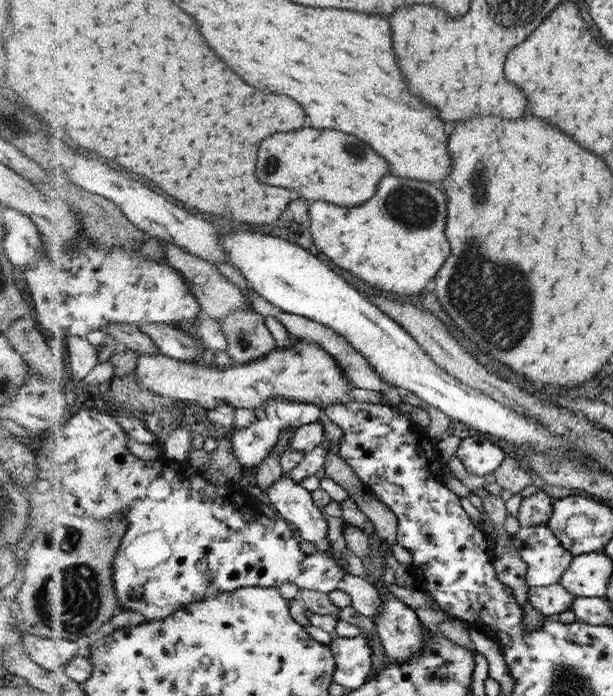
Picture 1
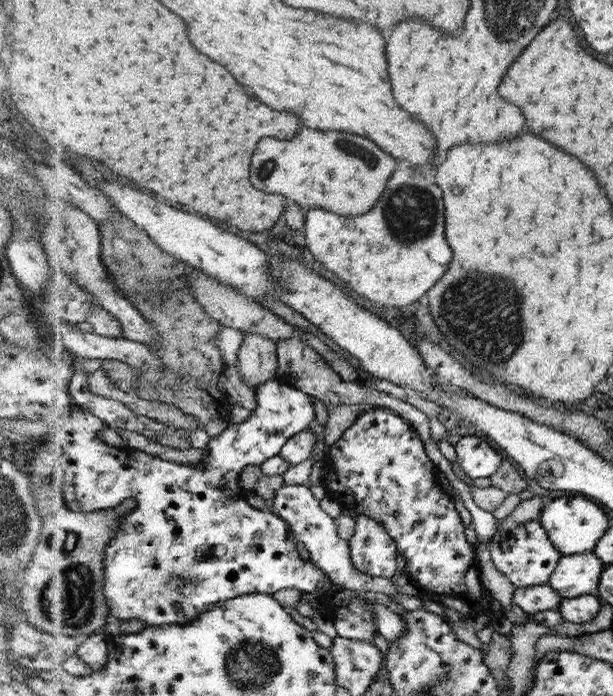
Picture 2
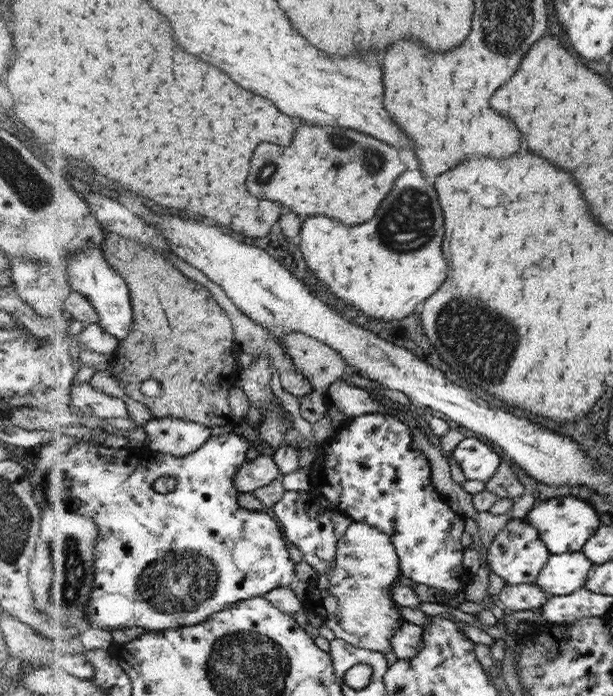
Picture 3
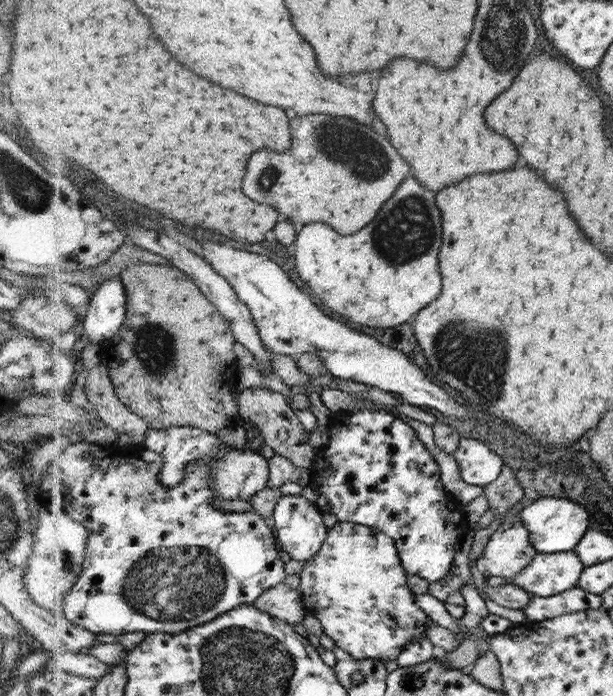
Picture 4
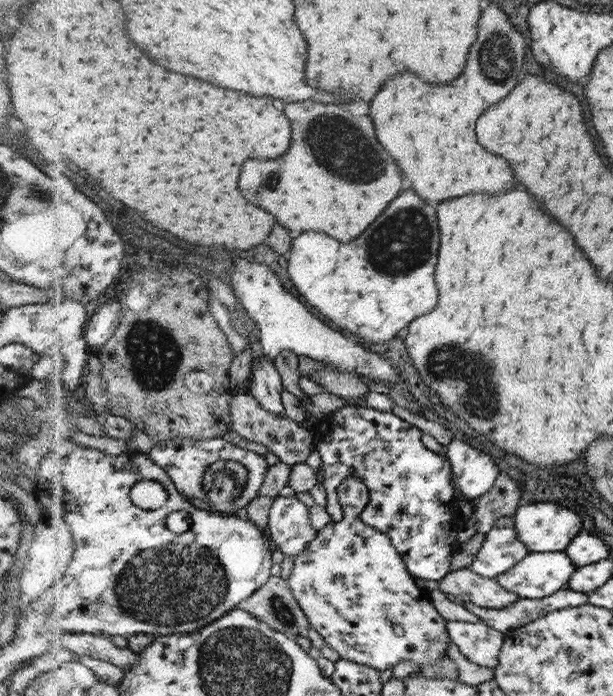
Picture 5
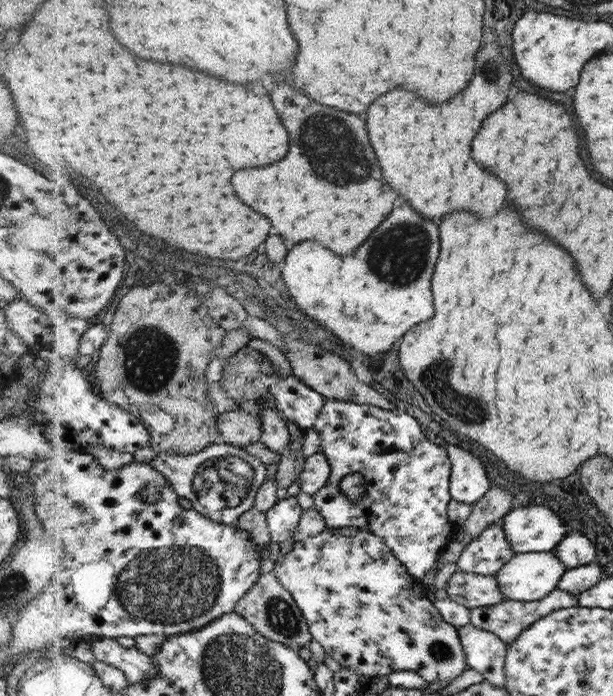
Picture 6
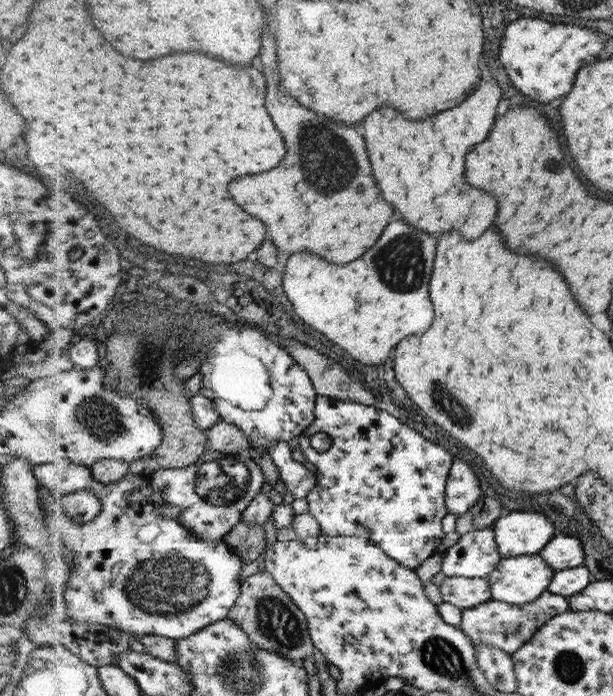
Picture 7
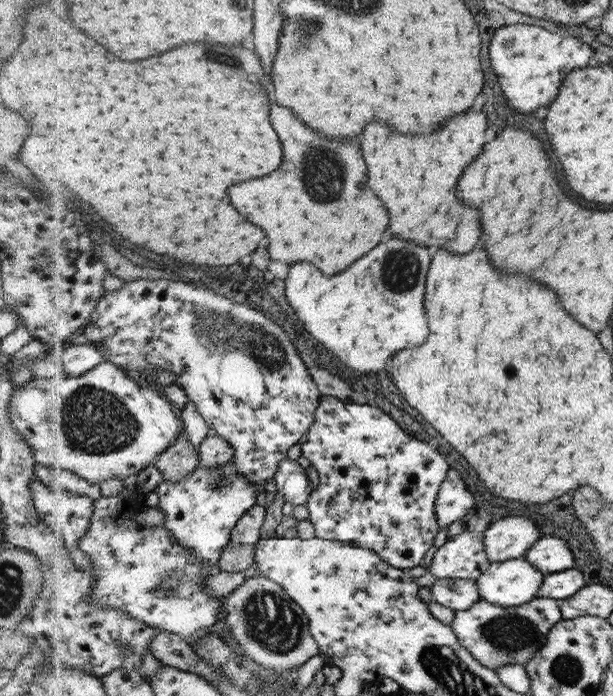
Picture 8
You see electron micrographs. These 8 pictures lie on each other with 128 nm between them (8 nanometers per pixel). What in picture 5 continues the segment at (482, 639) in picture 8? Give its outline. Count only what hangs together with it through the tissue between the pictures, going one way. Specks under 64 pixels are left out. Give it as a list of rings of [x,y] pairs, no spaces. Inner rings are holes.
[[[564,588],[554,595],[543,599],[519,598],[506,608],[482,608],[475,604],[461,602],[461,605],[481,618],[481,622],[500,632],[506,633],[512,629],[534,623],[550,612],[556,610],[583,606],[589,602],[589,595]]]

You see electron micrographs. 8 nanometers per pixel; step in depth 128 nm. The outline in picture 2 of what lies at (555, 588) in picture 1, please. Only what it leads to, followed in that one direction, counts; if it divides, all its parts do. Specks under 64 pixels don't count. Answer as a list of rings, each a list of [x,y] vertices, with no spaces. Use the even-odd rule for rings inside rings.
[[[549,584],[516,587],[513,601],[529,616],[544,610],[557,610],[563,596]]]

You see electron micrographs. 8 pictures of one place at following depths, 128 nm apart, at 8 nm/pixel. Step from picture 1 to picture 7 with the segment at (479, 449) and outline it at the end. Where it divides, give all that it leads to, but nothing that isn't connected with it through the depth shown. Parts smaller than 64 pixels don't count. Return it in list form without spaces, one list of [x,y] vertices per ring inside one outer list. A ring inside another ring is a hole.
[[[455,458],[452,464],[451,476],[445,487],[445,501],[447,502],[448,514],[464,516],[471,511],[476,500],[480,498],[480,482],[474,474],[474,470],[460,458]]]

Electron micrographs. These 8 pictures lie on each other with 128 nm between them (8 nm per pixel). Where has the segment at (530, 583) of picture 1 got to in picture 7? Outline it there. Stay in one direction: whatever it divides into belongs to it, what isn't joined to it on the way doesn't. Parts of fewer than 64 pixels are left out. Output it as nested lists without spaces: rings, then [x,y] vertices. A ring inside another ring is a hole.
[[[493,528],[462,534],[444,553],[441,572],[446,577],[487,578],[503,559]]]

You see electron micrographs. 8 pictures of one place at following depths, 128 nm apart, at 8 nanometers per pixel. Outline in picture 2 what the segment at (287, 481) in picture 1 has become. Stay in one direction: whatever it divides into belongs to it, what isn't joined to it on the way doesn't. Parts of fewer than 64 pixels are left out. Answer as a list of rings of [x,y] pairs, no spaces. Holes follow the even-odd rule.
[[[284,485],[274,499],[274,509],[291,526],[293,537],[304,544],[310,552],[309,560],[317,564],[332,582],[346,587],[357,594],[372,596],[375,593],[388,595],[398,593],[391,576],[373,577],[353,565],[349,542],[338,535],[338,525],[320,507],[320,501],[313,495],[309,485]]]

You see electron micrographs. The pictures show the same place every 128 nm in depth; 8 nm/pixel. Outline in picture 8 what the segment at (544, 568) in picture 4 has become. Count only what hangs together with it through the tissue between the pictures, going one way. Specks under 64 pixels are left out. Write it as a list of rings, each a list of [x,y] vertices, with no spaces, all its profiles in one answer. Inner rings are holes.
[[[524,557],[493,562],[476,582],[481,600],[505,607],[520,606],[538,596],[545,579]]]

